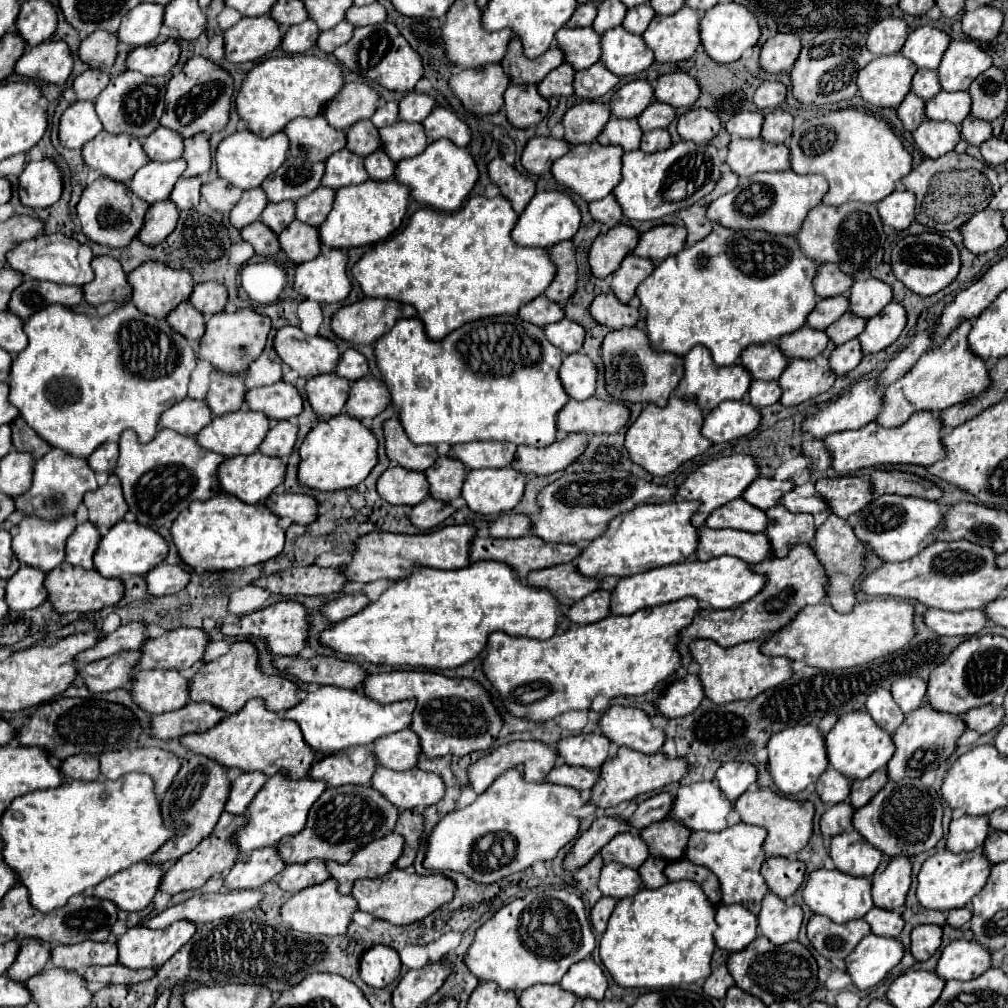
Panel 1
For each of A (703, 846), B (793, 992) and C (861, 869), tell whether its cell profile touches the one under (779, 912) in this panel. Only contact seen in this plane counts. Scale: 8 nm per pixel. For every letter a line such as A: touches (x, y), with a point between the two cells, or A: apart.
A: touches (761, 902)
B: touches (772, 942)
C: apart

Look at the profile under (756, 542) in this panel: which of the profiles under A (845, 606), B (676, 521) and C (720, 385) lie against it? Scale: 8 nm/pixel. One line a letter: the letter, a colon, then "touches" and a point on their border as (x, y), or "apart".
A: apart
B: touches (697, 542)
C: apart

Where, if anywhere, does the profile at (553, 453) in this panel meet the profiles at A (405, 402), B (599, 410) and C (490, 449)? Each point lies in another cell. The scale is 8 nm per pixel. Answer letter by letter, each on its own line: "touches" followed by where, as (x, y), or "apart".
A: touches (537, 446)
B: touches (577, 433)
C: touches (514, 455)

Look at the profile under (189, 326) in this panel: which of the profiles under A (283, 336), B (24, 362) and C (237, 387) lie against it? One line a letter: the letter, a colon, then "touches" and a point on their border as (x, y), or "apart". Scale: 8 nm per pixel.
A: apart
B: touches (177, 330)
C: apart

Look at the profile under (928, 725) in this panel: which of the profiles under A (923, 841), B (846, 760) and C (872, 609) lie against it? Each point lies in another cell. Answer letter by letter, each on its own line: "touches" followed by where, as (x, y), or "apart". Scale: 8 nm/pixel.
A: touches (904, 777)
B: touches (894, 751)
C: apart

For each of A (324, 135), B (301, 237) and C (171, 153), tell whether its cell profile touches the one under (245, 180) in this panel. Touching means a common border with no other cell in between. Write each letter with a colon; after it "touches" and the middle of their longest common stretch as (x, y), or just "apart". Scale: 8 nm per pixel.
A: touches (288, 141)
B: apart
C: apart

